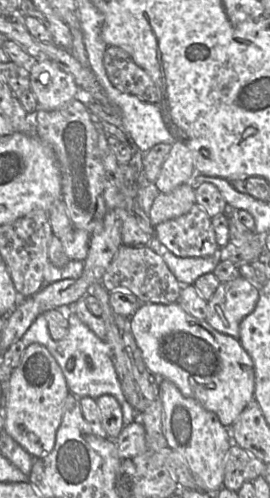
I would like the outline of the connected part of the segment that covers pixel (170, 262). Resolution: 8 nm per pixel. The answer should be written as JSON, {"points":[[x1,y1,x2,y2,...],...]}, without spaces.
{"points":[[161,249,160,256,182,286,194,285,194,282,201,275,213,273,216,265,221,261,218,255,210,257,177,257,167,249]]}

